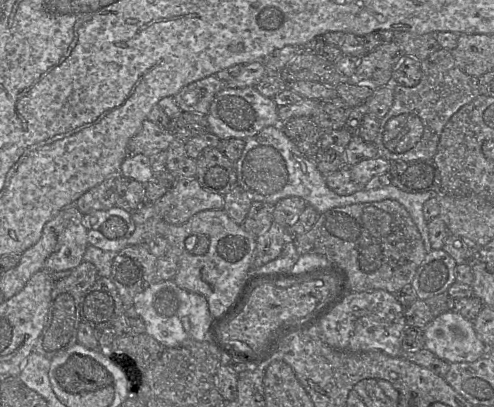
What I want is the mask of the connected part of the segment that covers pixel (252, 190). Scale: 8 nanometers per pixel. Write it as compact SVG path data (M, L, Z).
M279 125L265 127L256 135L246 138L245 148L241 157L235 162L235 167L236 183L242 187L252 202L276 204L286 197L300 197L306 201L307 205L322 214L335 207L386 199L396 200L406 208L416 224L422 236L426 252L429 253L433 250L429 238L428 222L423 214L423 207L436 193L408 193L390 184L379 189L360 189L351 195L340 196L327 186L325 177L318 171L314 162L310 162L303 156Z

